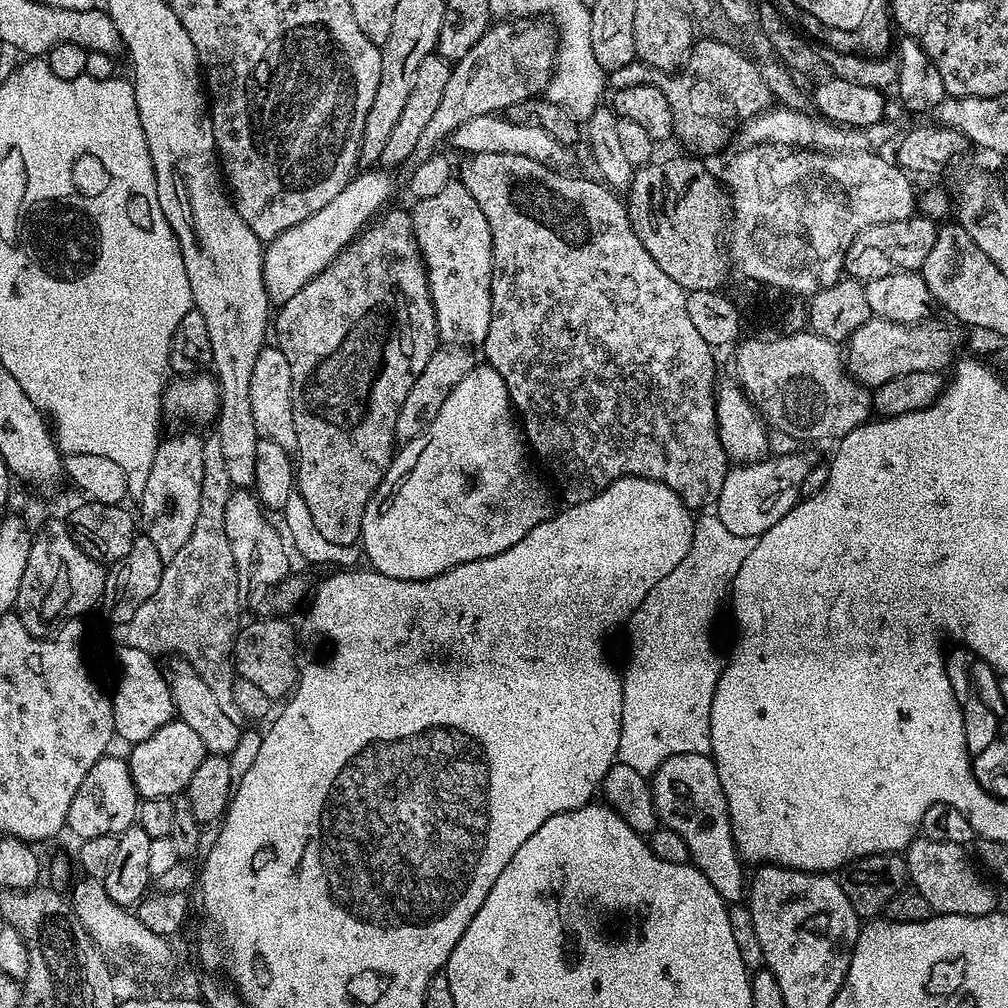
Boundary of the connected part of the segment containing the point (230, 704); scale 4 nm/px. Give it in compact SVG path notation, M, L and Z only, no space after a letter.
M215 434L204 440L202 454L202 498L198 502L198 522L194 522L194 534L174 554L174 558L166 561L162 582L154 594L142 606L138 606L134 618L126 626L128 632L127 647L137 648L143 652L159 654L165 648L168 652L180 652L184 660L189 660L191 671L200 676L210 686L213 697L230 714L235 721L241 719L242 713L235 705L233 694L234 661L232 648L236 644L236 634L242 627L240 620L240 603L242 597L238 590L238 574L234 566L234 550L230 550L230 538L226 538L226 502L230 502L233 492L230 474L226 474L226 458L222 458L222 446Z

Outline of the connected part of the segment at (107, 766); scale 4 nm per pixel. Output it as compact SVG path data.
M106 754L101 760L94 762L94 766L90 766L90 774L82 778L82 786L78 786L74 802L70 802L66 828L80 840L98 838L98 834L118 834L136 823L138 797L127 759L120 757L119 760L112 755Z

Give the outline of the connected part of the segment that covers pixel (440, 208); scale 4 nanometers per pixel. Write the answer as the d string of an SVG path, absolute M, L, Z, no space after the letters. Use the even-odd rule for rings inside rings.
M453 182L430 198L415 201L411 209L416 245L424 255L428 285L434 302L441 341L452 346L480 346L490 330L490 282L492 281L492 235L486 214L470 198L470 190Z

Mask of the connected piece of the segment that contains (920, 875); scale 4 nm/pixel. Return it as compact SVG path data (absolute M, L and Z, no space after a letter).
M923 836L915 838L905 849L909 881L913 889L930 903L933 913L982 917L997 909L995 892L984 882L983 873L967 852L961 844L934 843Z

